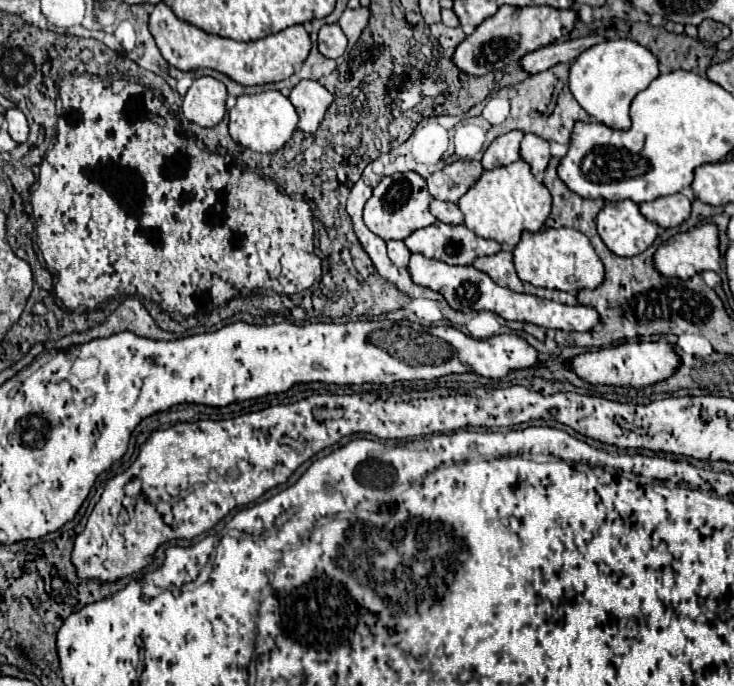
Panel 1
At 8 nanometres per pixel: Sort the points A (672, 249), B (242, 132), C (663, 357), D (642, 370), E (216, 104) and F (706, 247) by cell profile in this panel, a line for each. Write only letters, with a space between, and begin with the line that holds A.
A F
B
C D
E

